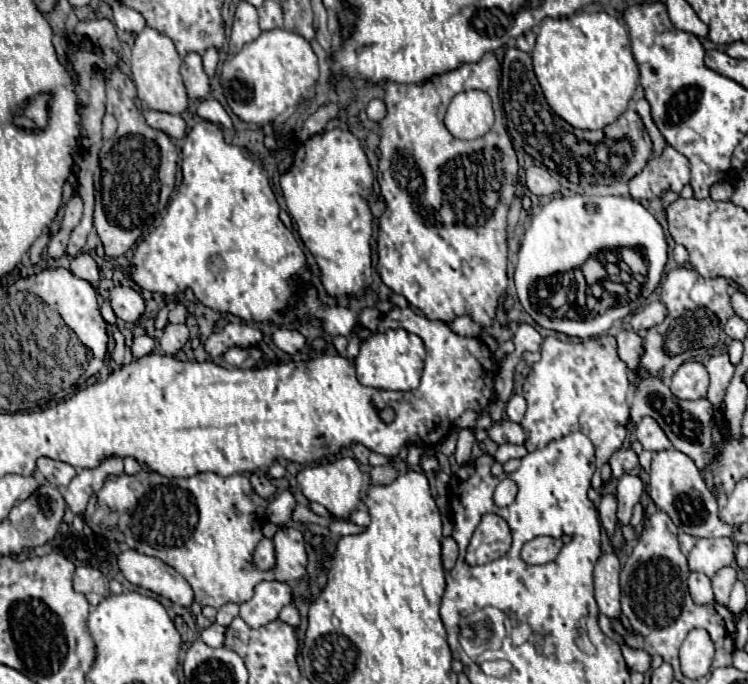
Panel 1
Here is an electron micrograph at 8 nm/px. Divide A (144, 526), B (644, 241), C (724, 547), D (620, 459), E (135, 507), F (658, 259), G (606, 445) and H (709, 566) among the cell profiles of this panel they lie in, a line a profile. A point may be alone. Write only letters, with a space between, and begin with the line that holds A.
A E
B F
C H
D
G

